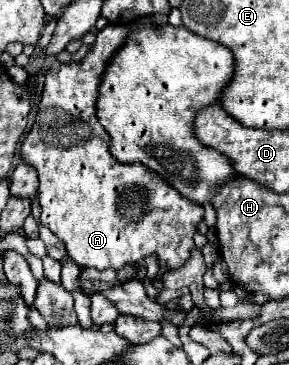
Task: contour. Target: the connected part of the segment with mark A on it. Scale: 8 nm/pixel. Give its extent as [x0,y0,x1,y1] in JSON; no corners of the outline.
[20,25,204,271]

